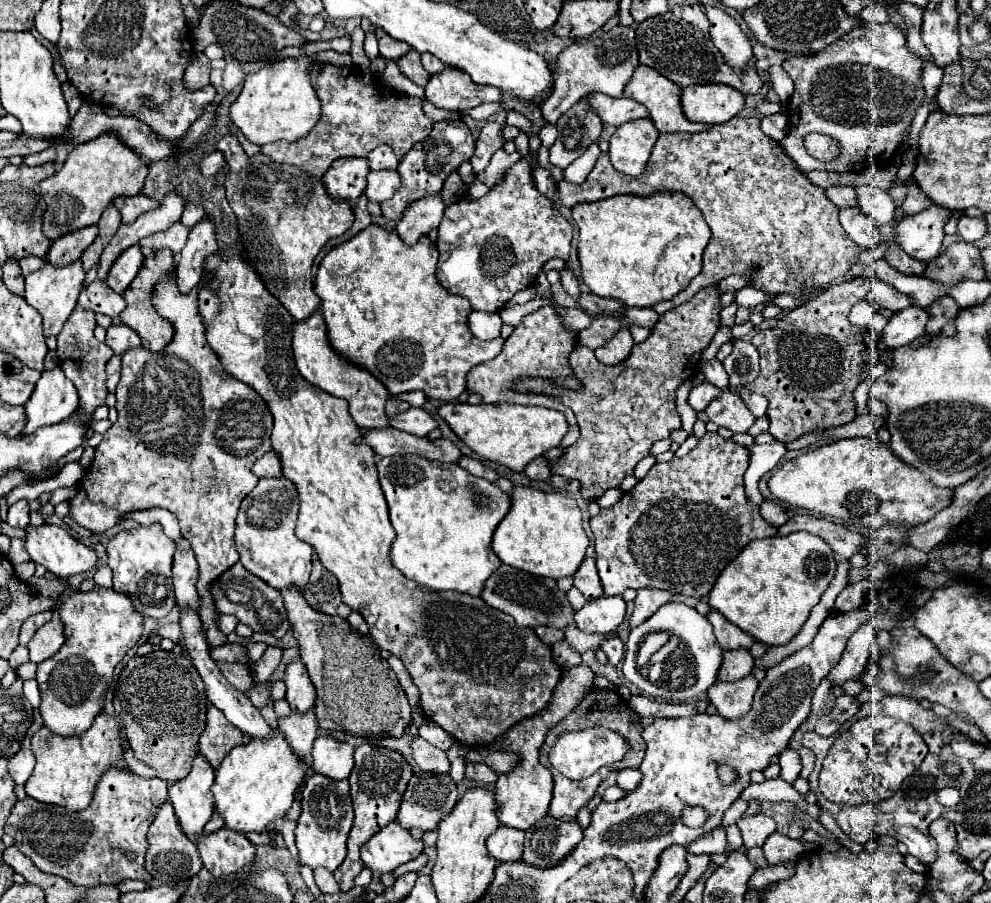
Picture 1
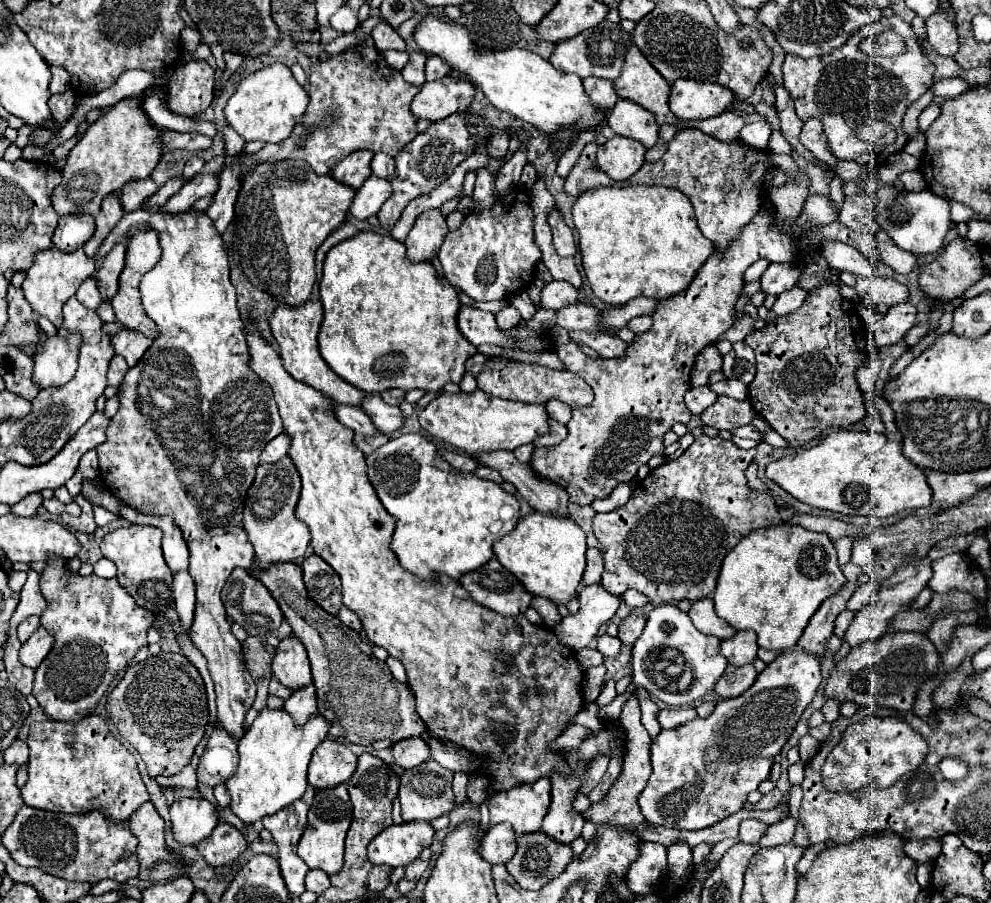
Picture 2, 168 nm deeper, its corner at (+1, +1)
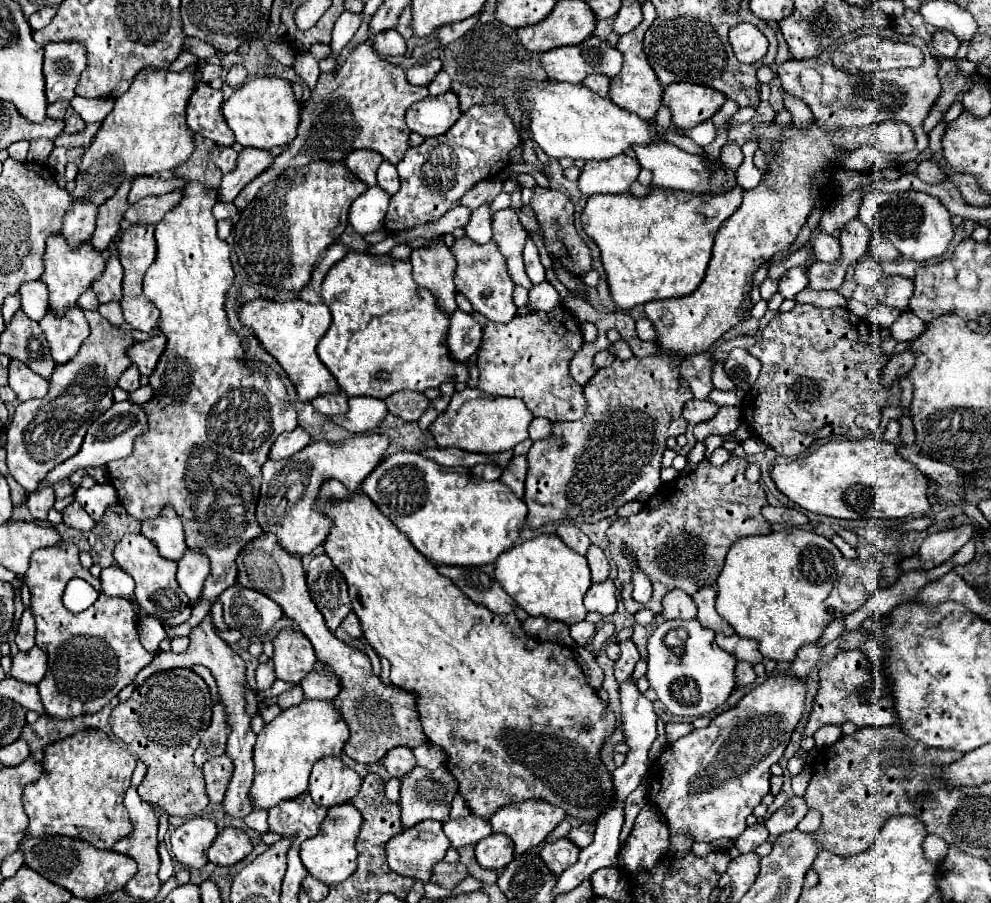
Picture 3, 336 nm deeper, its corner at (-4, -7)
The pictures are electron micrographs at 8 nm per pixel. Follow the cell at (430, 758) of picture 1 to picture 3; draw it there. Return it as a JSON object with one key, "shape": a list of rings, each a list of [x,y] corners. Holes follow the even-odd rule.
{"shape":[[[394,747],[394,749],[390,749],[386,753],[386,757],[382,759],[382,765],[390,773],[390,777],[398,777],[400,779],[416,763],[412,761],[412,751],[408,747]]]}

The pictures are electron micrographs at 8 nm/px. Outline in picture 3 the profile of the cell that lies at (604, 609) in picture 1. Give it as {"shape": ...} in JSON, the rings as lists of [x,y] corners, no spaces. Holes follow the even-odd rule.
{"shape":[[[606,579],[602,583],[592,583],[584,597],[584,605],[588,611],[598,611],[604,617],[612,615],[616,611],[616,587],[612,579]]]}

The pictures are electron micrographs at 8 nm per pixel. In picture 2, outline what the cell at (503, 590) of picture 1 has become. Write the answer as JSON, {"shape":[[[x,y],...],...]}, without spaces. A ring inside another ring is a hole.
{"shape":[[[491,559],[481,569],[463,575],[461,585],[479,605],[489,607],[503,617],[523,615],[535,599],[535,595],[531,595],[497,559]]]}

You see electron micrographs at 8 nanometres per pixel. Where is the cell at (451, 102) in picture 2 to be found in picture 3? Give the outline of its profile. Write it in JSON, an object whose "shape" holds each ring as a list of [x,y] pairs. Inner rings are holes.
{"shape":[[[452,91],[442,93],[440,97],[426,97],[414,103],[406,111],[406,125],[412,133],[426,137],[444,135],[460,117],[458,101]]]}

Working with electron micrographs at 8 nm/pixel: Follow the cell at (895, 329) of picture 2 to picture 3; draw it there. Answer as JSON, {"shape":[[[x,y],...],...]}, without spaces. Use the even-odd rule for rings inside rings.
{"shape":[[[904,311],[896,319],[896,323],[890,327],[890,335],[900,343],[910,343],[924,331],[926,331],[926,323],[922,319],[918,319],[912,311]]]}

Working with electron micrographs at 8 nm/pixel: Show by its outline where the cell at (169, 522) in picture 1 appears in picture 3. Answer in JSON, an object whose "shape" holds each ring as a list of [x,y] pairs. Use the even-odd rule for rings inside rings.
{"shape":[[[111,483],[106,485],[94,485],[90,489],[80,487],[76,493],[76,499],[80,505],[84,505],[84,509],[88,509],[88,513],[100,521],[100,515],[104,515],[106,507],[113,505],[119,501],[116,489]]]}

